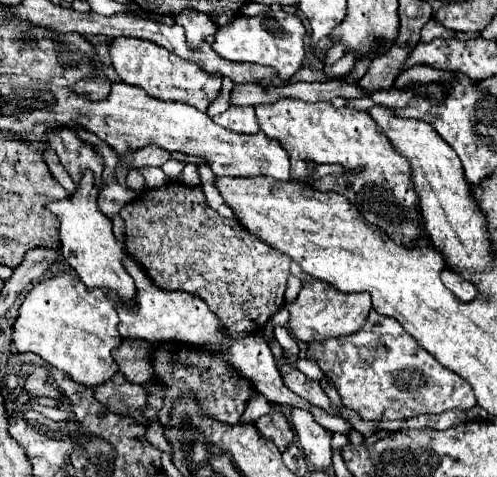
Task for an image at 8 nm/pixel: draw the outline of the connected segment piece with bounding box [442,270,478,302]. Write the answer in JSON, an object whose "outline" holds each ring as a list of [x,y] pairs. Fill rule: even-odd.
{"outline":[[[442,270],[442,282],[444,286],[454,292],[458,298],[462,298],[464,302],[470,302],[474,300],[474,296],[478,294],[476,286],[472,282],[468,282],[464,276],[460,276],[458,272],[452,272],[452,270]]]}

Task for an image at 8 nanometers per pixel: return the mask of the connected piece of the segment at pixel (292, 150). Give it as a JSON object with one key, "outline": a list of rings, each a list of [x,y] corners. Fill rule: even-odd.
{"outline":[[[280,98],[274,104],[258,104],[254,108],[260,130],[270,138],[280,140],[288,150],[294,180],[306,182],[322,192],[342,192],[370,224],[382,228],[382,232],[396,240],[396,244],[404,244],[406,248],[414,246],[414,240],[420,236],[420,220],[418,196],[414,196],[414,188],[410,184],[410,164],[406,164],[406,160],[396,154],[390,140],[382,134],[368,112],[348,106],[336,108],[324,100],[308,104],[296,98]],[[308,160],[336,162],[346,170],[362,168],[362,172],[358,176],[346,174],[326,176],[324,180],[310,180],[312,170],[306,164]]]}

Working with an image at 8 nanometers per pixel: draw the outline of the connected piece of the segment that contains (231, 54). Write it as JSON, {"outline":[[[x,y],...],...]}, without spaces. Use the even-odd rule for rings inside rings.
{"outline":[[[268,10],[258,16],[238,16],[238,20],[232,20],[226,24],[226,28],[218,28],[212,48],[222,58],[232,62],[256,62],[272,66],[278,70],[280,78],[288,80],[300,70],[304,62],[304,36],[304,24],[296,14],[284,10]]]}

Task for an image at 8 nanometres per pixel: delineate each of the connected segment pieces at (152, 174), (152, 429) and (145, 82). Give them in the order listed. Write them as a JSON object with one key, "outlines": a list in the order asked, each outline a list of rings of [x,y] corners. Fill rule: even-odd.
{"outlines":[[[[142,168],[140,174],[146,178],[146,188],[162,188],[166,186],[170,180],[166,180],[164,172],[160,168]]],[[[150,422],[146,434],[148,434],[148,440],[150,440],[160,452],[170,452],[170,444],[168,444],[166,438],[162,436],[162,424],[158,424],[158,422]]],[[[114,38],[110,44],[110,58],[120,80],[124,80],[126,84],[140,86],[142,90],[146,90],[146,94],[160,100],[192,104],[194,108],[200,108],[202,112],[206,112],[206,108],[218,98],[220,88],[222,88],[222,76],[208,74],[198,64],[192,64],[176,56],[174,52],[148,40]],[[204,78],[208,78],[208,82]]]]}

